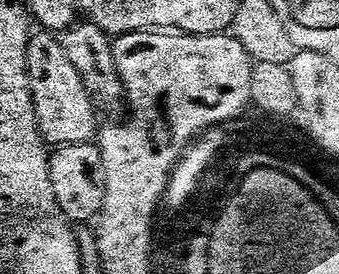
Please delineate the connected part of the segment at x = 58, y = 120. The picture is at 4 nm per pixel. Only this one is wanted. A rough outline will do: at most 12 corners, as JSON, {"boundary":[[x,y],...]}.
{"boundary":[[51,33],[24,57],[36,130],[83,143],[93,102]]}

